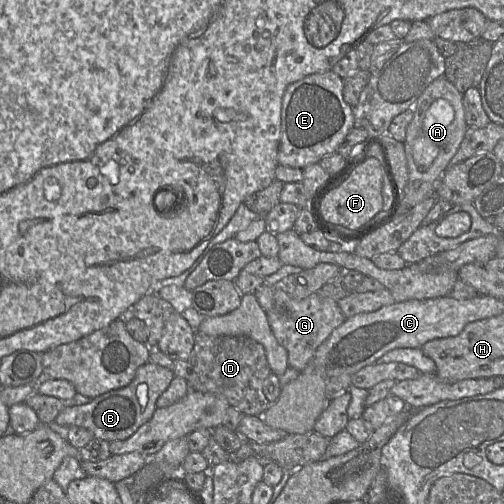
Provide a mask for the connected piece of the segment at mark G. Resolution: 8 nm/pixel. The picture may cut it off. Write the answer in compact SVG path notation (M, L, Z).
M281 285L276 287L274 305L267 312L267 320L274 336L279 344L287 350L289 367L299 372L305 370L312 363L317 348L345 319L338 302L332 298L313 293L304 299L295 299Z

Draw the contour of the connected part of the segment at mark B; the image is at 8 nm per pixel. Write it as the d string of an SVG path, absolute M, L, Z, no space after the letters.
M150 361L140 366L135 378L127 386L109 391L80 406L66 406L56 417L60 426L78 426L90 430L96 439L108 442L125 440L149 421L157 406L159 396L168 388L175 377L173 371Z

